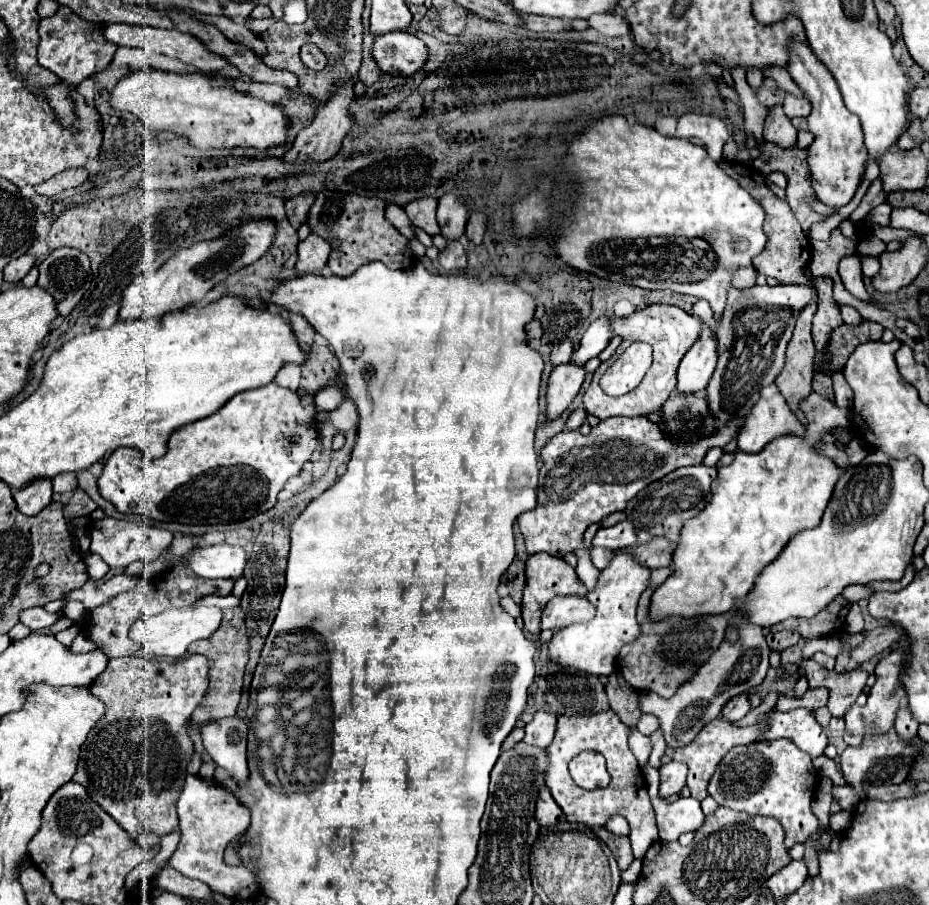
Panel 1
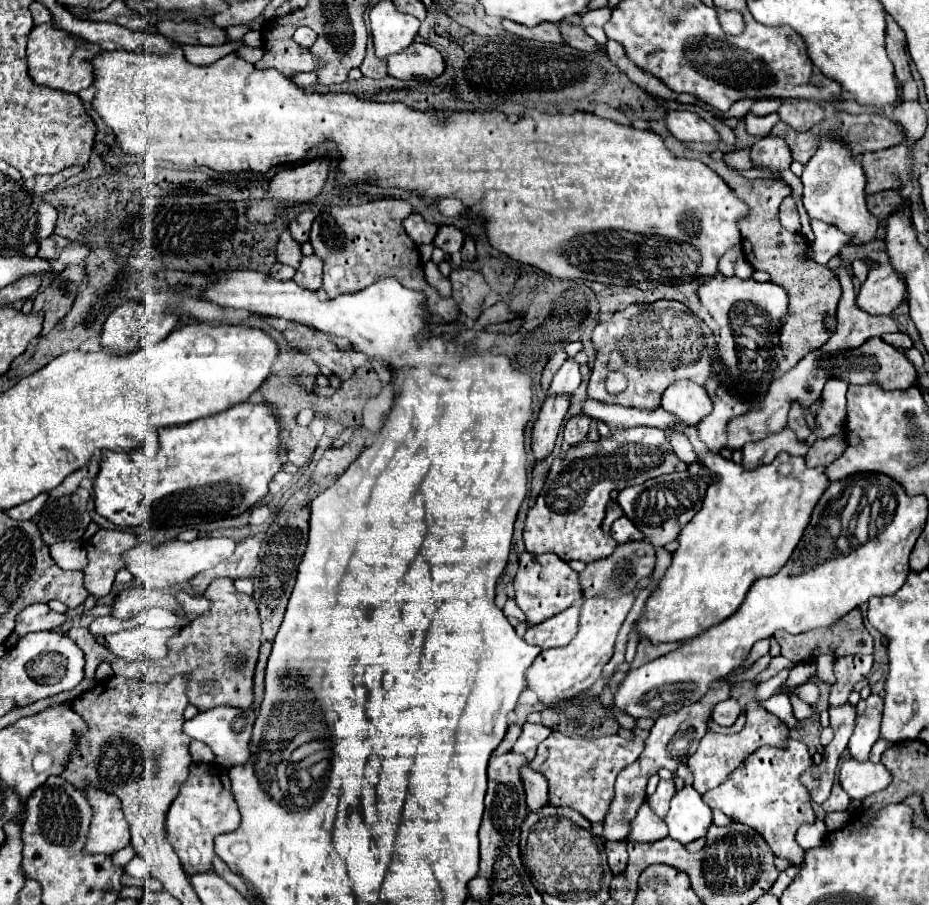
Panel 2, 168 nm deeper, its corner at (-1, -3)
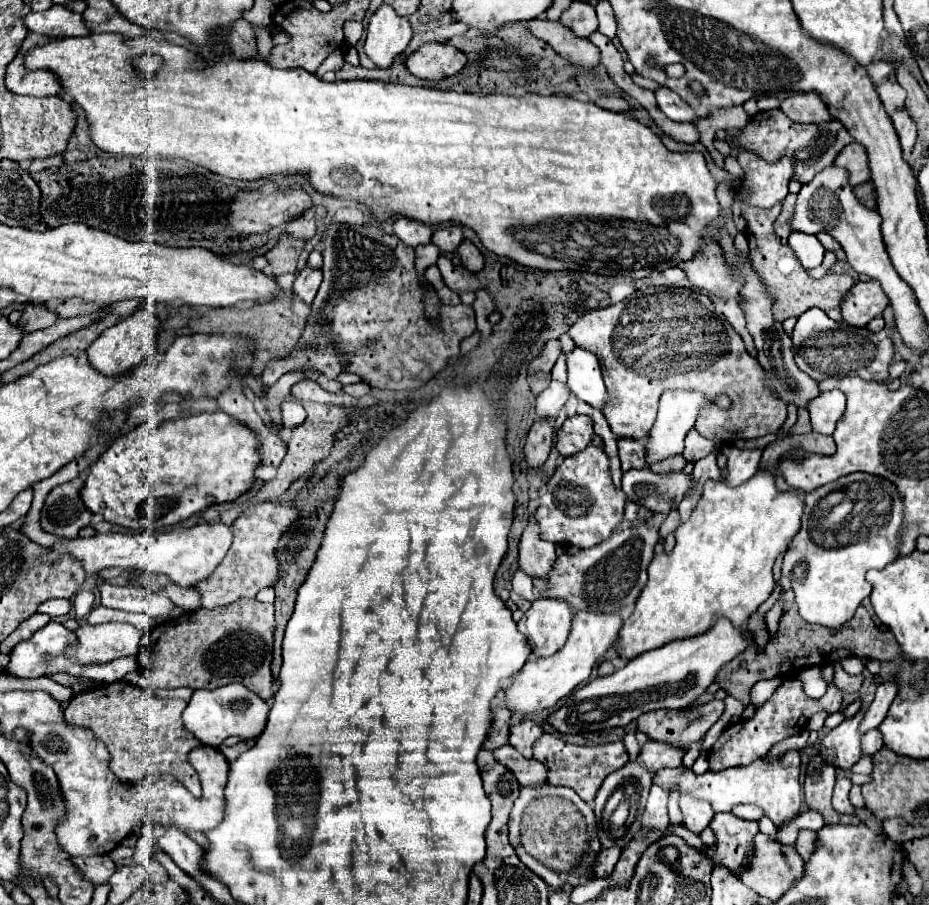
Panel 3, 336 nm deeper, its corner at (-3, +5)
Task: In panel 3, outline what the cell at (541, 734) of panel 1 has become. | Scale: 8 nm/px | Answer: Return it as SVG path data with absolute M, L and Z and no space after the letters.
M524 719L516 725L510 727L510 737L508 743L518 749L526 759L532 757L532 743L542 735L542 727L538 723L532 723L530 719Z

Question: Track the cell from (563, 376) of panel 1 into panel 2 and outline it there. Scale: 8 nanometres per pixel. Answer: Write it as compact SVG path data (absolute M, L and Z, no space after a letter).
M564 395L548 397L544 401L538 421L534 423L532 429L532 451L536 459L546 459L552 453L560 425L568 413L568 405L570 405L570 397Z

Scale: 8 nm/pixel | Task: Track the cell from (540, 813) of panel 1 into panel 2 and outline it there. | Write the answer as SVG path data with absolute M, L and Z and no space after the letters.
M524 765L520 769L520 777L524 781L524 789L526 789L526 803L530 811L540 811L542 807L548 805L548 783L546 779L532 771L528 765Z

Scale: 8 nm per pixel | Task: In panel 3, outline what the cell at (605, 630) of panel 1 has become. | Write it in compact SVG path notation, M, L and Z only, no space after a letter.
M588 611L576 613L566 645L550 657L544 659L530 657L526 665L512 677L512 685L504 689L506 709L516 713L518 717L524 717L534 711L554 707L558 699L572 693L580 683L584 683L590 677L594 665L602 659L606 649L614 645L620 627L622 627L620 613L588 613Z

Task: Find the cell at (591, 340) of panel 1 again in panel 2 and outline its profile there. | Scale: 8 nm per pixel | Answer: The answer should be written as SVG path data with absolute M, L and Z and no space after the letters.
M566 359L566 363L560 367L560 371L554 375L550 389L546 395L558 395L558 393L568 393L572 395L578 385L580 385L580 363L574 359Z

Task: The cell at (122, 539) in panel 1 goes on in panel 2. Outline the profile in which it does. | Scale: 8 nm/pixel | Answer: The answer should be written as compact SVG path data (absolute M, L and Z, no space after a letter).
M100 529L88 543L88 567L84 569L84 585L88 593L108 595L112 587L112 579L124 567L120 565L120 553L128 553L132 545L140 545L144 541L138 539L132 531L118 529Z

